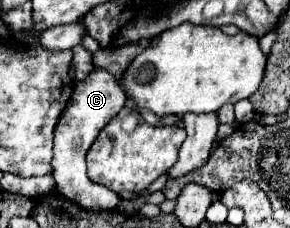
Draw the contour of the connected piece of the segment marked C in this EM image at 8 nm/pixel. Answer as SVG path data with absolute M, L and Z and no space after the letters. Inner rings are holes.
M95 68L85 80L75 84L65 110L59 116L59 122L55 128L55 138L53 138L53 160L51 160L55 188L59 190L59 194L63 194L65 198L71 198L71 202L83 206L85 210L91 210L91 212L111 210L121 200L109 188L95 184L95 182L91 182L91 178L87 178L85 154L87 154L87 148L95 142L99 130L105 126L105 122L111 120L125 106L125 100L127 100L127 96L119 88L117 80L109 72Z

